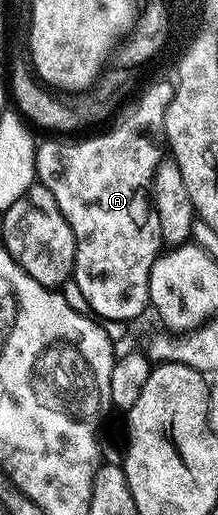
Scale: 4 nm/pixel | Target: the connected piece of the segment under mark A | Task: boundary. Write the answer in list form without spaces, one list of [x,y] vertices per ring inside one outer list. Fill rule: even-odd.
[[[159,80],[160,82],[152,82],[144,91],[137,93],[119,111],[118,117],[111,123],[105,134],[96,134],[93,138],[84,138],[81,142],[68,143],[68,140],[60,140],[64,142],[40,142],[36,148],[36,177],[39,185],[44,186],[54,196],[54,200],[58,200],[58,208],[62,212],[62,216],[66,216],[66,224],[70,224],[70,228],[74,232],[74,240],[76,241],[76,268],[74,271],[74,283],[80,289],[80,294],[84,297],[84,302],[89,306],[87,309],[91,311],[97,319],[105,318],[106,320],[120,321],[125,324],[131,323],[131,318],[136,318],[145,309],[149,309],[148,285],[150,284],[150,268],[154,264],[154,260],[158,257],[158,250],[148,246],[152,244],[138,244],[138,208],[140,208],[140,198],[142,196],[150,196],[152,189],[152,177],[160,159],[162,157],[162,143],[165,141],[164,121],[166,120],[166,108],[170,104],[170,100],[176,91],[175,85],[168,80]]]

